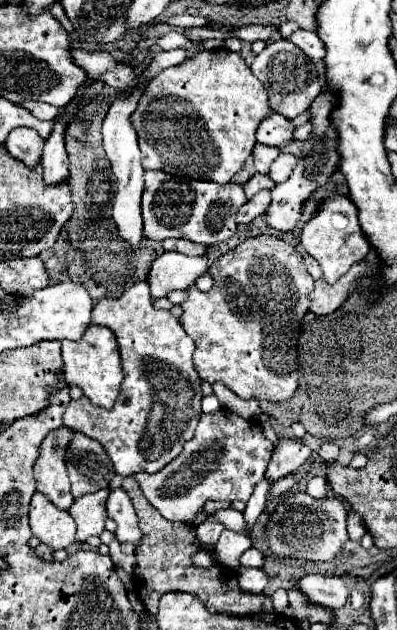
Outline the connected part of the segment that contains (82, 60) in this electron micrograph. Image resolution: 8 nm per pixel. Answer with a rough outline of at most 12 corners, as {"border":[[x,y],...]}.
{"border":[[70,50],[116,98],[104,118],[104,150],[118,192],[120,236],[142,240],[144,168],[132,114],[150,78],[108,52]]}

